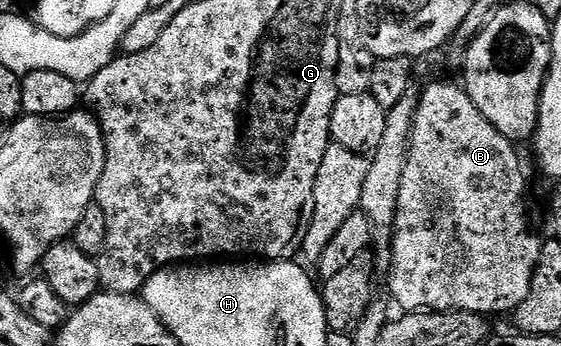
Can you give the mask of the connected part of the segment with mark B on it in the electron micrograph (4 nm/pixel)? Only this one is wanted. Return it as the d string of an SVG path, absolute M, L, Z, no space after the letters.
M433 83L426 91L420 92L421 100L415 113L413 132L409 138L409 156L407 157L407 169L403 169L403 185L399 185L399 209L397 220L393 226L393 266L388 268L389 291L393 299L405 313L414 311L470 311L476 315L494 317L516 311L517 307L527 297L531 289L533 274L539 261L539 253L543 242L542 236L537 236L529 228L529 203L525 200L525 190L529 183L525 180L525 167L517 156L514 140L503 137L483 113L471 101L471 97L465 92L464 86L453 83Z

